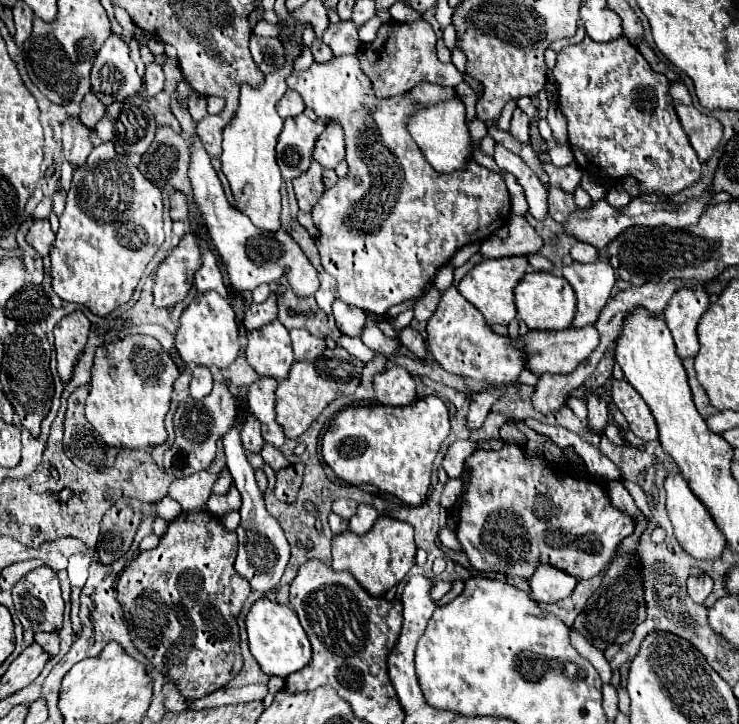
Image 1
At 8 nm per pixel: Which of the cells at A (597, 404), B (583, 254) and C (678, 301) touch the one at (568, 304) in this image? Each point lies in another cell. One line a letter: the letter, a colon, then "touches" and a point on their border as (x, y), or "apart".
A: apart
B: apart
C: apart

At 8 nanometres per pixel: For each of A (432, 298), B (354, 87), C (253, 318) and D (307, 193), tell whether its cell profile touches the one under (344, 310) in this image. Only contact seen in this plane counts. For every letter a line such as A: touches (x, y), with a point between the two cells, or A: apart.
A: apart
B: touches (353, 305)
C: apart
D: apart

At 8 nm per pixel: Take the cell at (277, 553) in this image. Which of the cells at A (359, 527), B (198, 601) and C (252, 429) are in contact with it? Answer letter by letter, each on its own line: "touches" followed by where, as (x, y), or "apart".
A: apart
B: touches (234, 560)
C: touches (241, 440)

